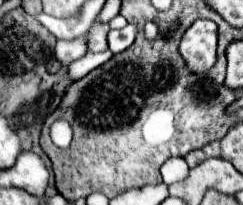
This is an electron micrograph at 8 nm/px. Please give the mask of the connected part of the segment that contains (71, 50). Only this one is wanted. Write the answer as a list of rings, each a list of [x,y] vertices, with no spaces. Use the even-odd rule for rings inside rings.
[[[80,37],[76,41],[58,41],[54,47],[54,55],[60,61],[60,65],[68,67],[72,61],[86,55],[86,37]]]

